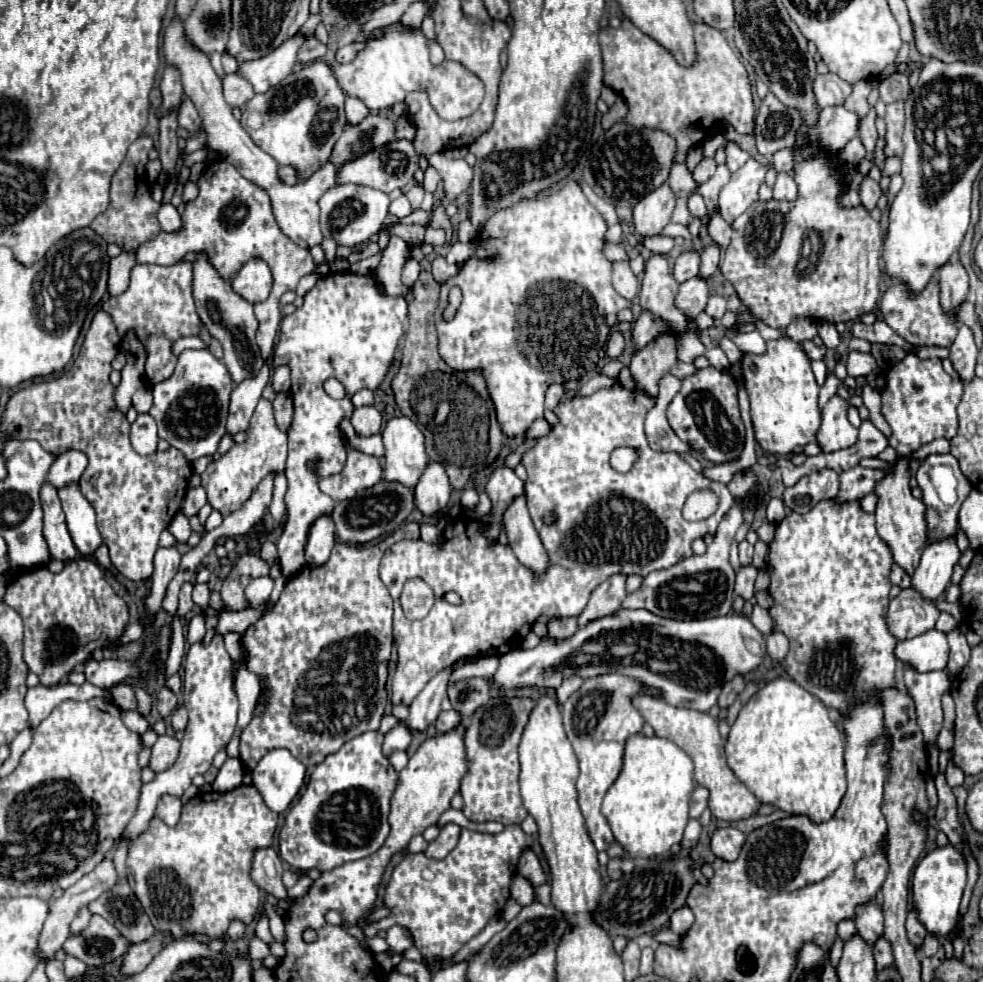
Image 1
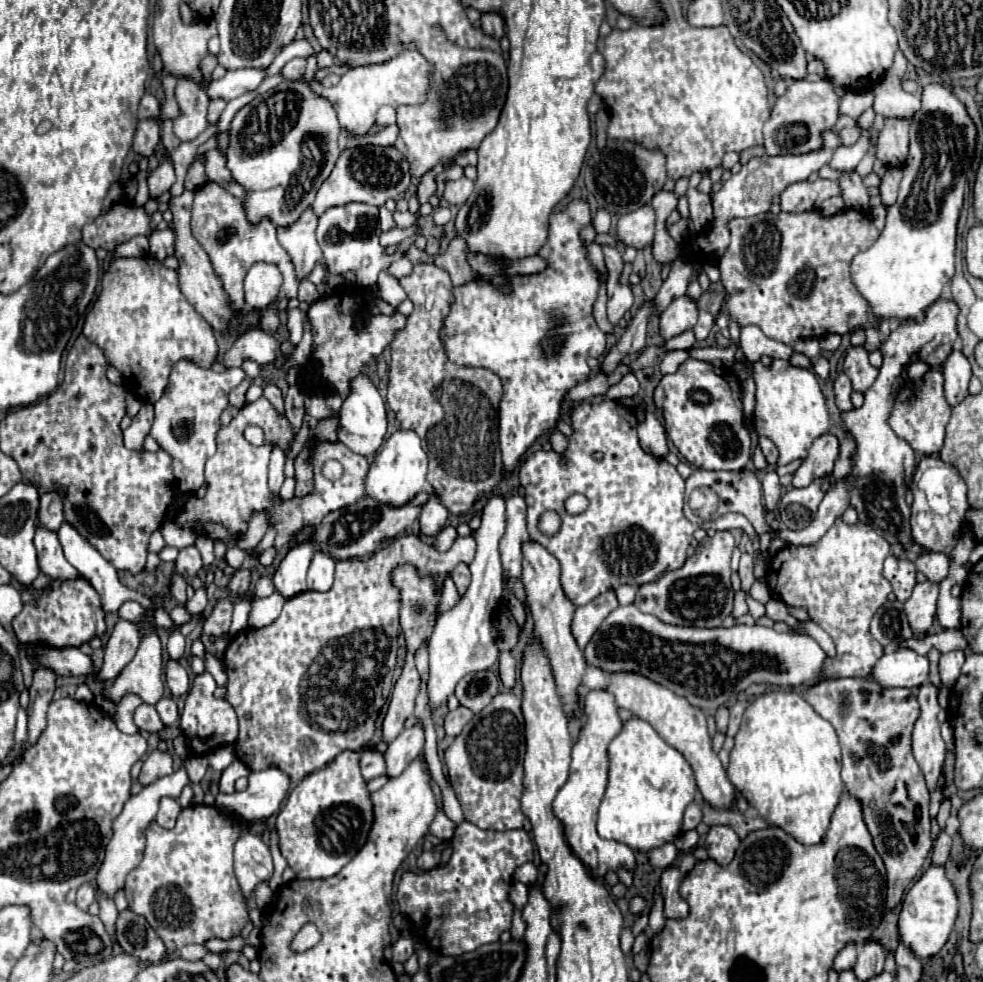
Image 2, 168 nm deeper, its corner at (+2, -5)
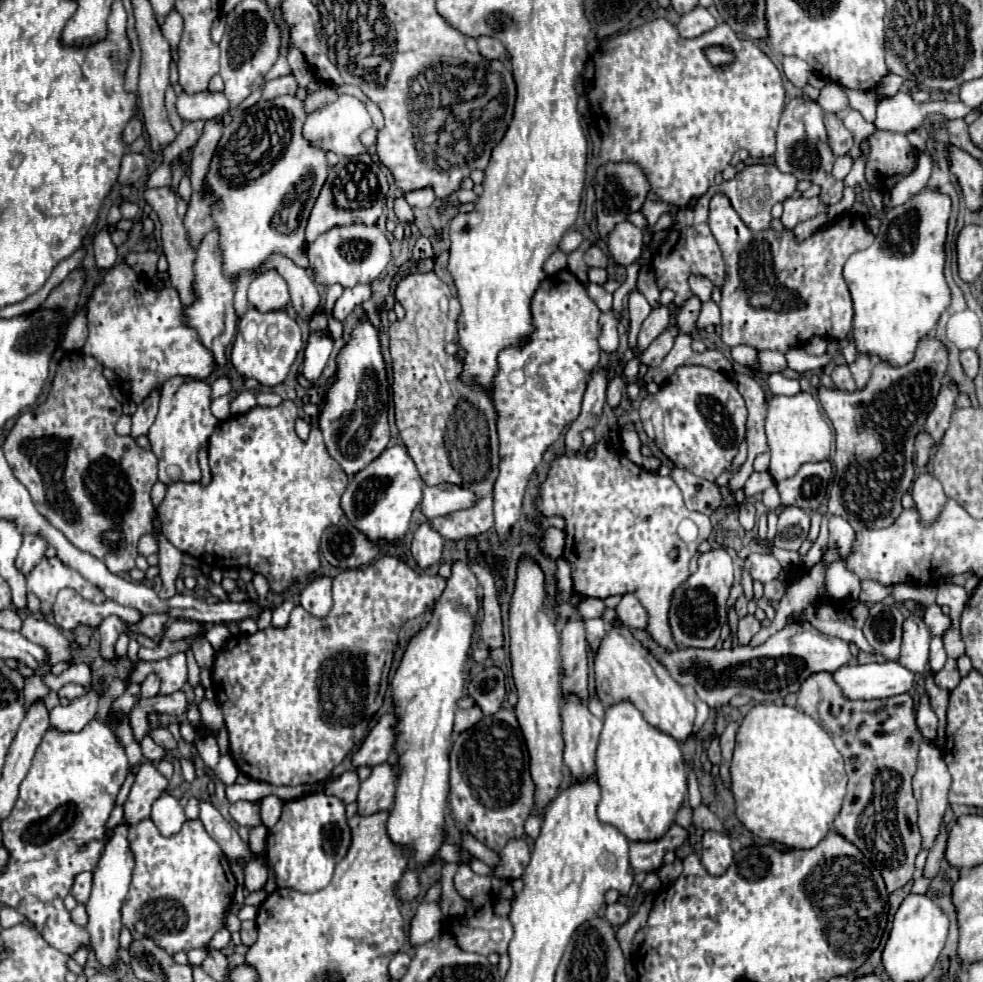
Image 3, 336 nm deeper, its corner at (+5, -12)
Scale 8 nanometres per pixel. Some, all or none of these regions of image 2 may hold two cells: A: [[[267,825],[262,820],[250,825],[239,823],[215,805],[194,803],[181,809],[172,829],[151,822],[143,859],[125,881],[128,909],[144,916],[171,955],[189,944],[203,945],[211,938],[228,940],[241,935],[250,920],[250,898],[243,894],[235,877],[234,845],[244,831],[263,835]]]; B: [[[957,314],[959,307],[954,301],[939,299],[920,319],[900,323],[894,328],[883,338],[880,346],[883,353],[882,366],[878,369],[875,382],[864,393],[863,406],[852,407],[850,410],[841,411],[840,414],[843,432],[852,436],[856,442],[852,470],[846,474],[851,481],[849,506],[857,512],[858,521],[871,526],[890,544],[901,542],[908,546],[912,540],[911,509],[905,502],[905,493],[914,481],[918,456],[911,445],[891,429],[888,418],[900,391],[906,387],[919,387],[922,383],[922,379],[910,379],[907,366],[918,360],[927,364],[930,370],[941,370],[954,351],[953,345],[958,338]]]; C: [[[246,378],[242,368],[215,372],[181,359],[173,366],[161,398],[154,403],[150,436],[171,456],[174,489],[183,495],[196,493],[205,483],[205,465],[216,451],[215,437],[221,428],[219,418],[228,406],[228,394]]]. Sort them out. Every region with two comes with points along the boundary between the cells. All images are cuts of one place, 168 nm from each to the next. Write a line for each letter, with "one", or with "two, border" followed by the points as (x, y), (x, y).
A: one
B: one
C: one

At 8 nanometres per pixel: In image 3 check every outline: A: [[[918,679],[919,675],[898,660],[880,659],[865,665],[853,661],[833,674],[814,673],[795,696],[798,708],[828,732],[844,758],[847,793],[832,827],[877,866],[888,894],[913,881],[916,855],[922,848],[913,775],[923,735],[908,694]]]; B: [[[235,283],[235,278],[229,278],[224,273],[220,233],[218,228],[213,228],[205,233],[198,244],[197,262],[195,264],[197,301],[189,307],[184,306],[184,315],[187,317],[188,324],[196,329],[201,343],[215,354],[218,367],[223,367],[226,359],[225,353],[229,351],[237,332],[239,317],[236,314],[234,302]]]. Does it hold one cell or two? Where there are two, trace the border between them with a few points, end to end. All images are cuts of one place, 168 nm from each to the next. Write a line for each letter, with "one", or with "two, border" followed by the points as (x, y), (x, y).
A: two, border (833, 674), (833, 680), (843, 693), (853, 699), (884, 698), (901, 692), (907, 693)
B: one

